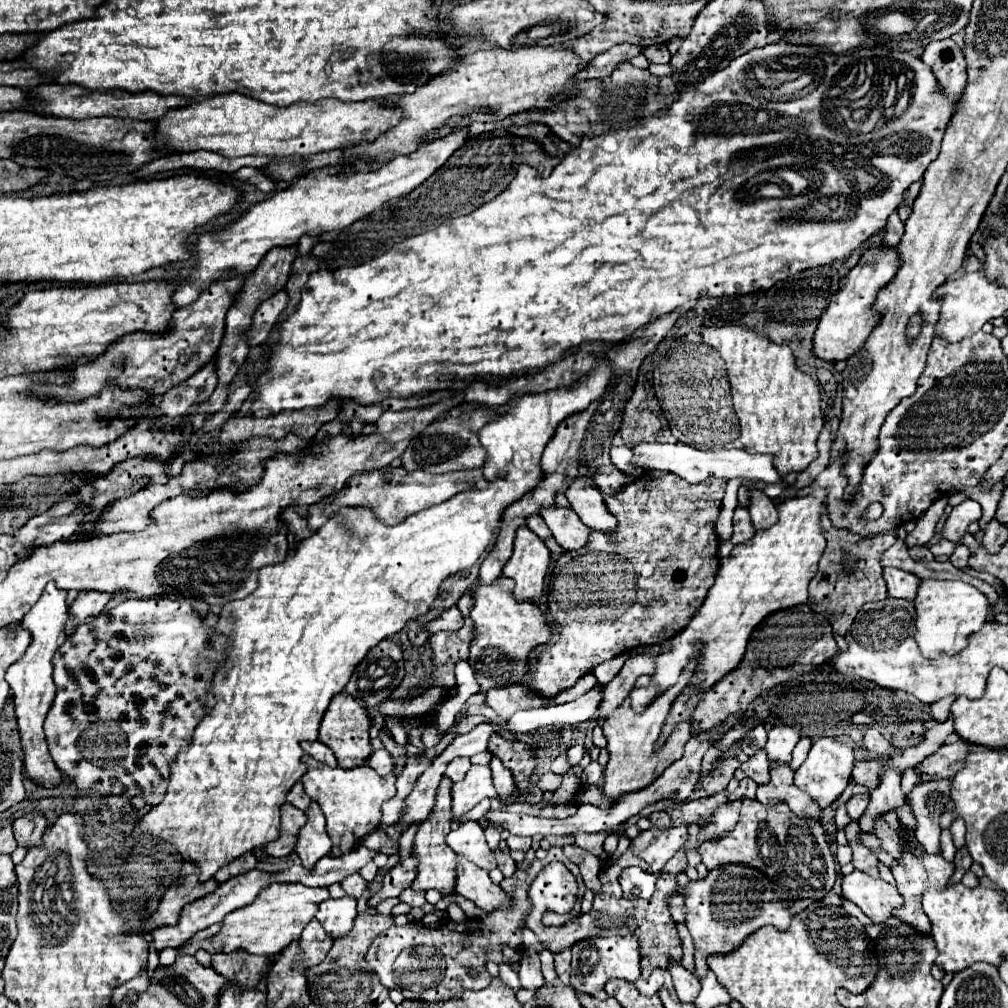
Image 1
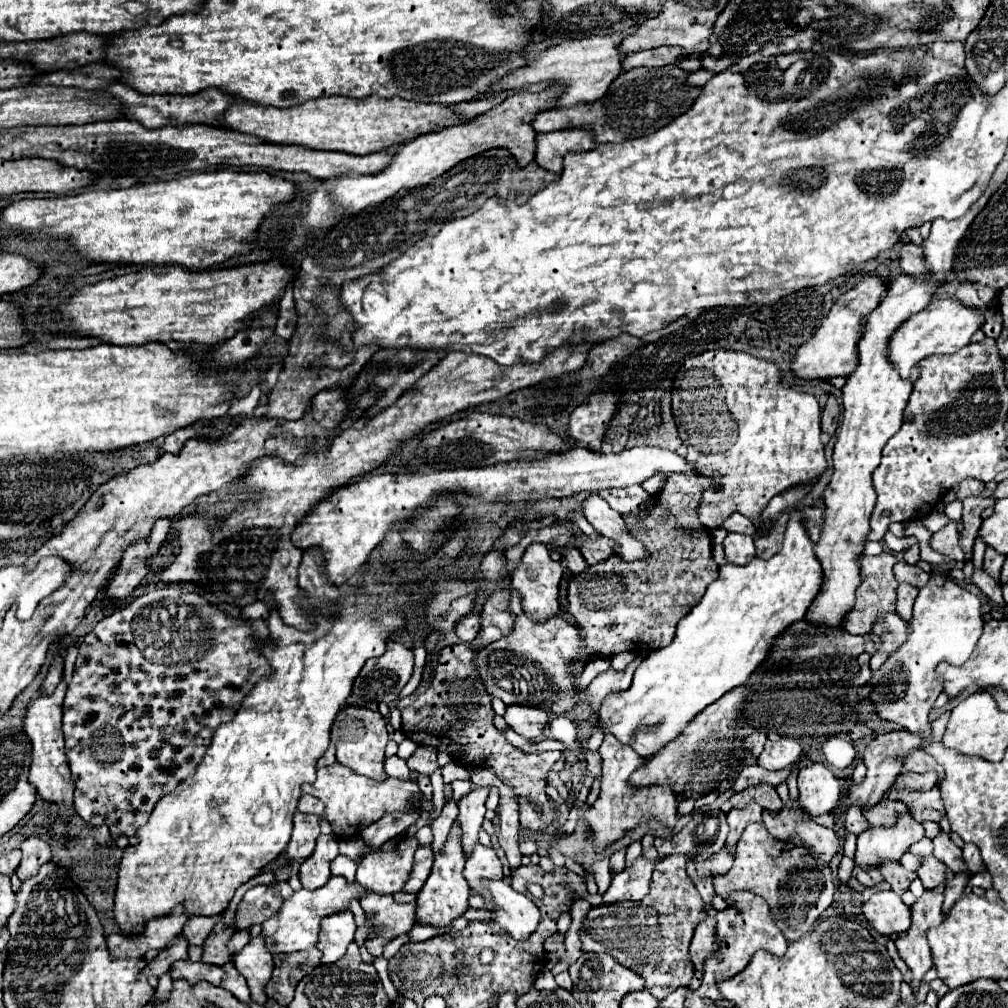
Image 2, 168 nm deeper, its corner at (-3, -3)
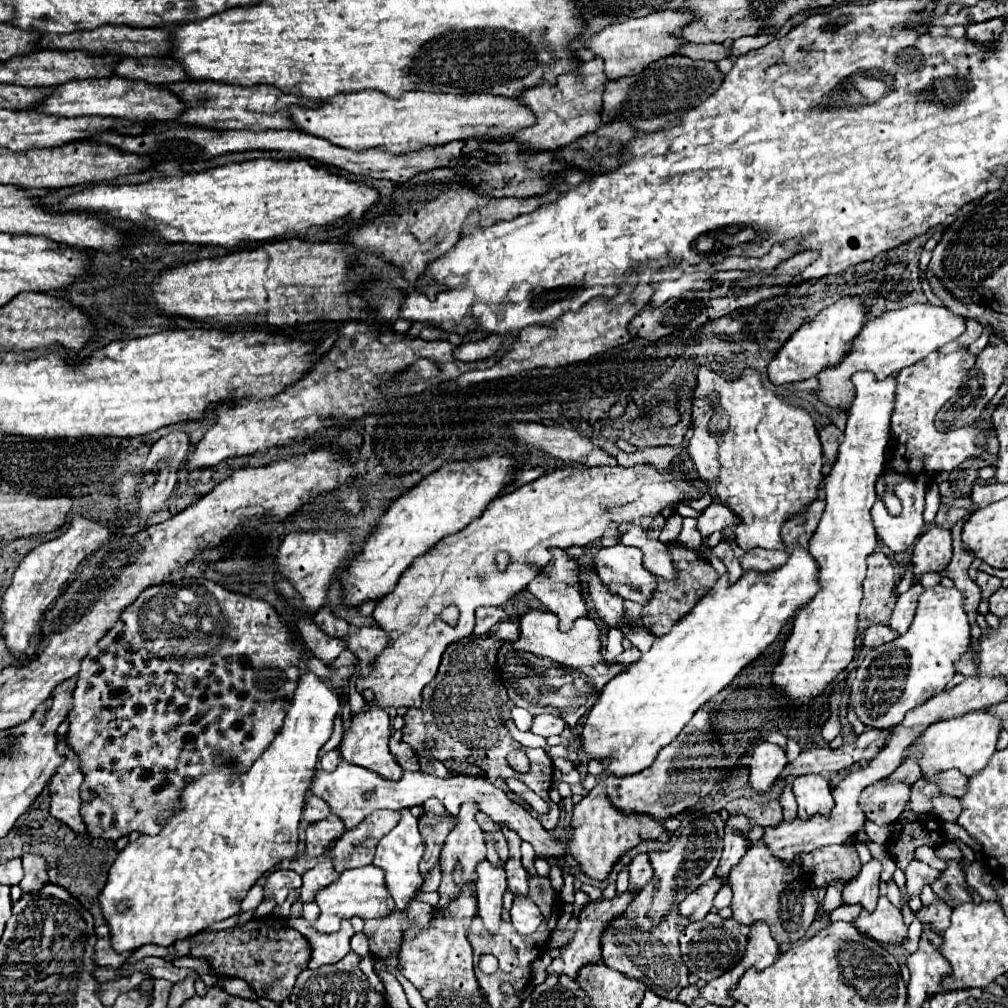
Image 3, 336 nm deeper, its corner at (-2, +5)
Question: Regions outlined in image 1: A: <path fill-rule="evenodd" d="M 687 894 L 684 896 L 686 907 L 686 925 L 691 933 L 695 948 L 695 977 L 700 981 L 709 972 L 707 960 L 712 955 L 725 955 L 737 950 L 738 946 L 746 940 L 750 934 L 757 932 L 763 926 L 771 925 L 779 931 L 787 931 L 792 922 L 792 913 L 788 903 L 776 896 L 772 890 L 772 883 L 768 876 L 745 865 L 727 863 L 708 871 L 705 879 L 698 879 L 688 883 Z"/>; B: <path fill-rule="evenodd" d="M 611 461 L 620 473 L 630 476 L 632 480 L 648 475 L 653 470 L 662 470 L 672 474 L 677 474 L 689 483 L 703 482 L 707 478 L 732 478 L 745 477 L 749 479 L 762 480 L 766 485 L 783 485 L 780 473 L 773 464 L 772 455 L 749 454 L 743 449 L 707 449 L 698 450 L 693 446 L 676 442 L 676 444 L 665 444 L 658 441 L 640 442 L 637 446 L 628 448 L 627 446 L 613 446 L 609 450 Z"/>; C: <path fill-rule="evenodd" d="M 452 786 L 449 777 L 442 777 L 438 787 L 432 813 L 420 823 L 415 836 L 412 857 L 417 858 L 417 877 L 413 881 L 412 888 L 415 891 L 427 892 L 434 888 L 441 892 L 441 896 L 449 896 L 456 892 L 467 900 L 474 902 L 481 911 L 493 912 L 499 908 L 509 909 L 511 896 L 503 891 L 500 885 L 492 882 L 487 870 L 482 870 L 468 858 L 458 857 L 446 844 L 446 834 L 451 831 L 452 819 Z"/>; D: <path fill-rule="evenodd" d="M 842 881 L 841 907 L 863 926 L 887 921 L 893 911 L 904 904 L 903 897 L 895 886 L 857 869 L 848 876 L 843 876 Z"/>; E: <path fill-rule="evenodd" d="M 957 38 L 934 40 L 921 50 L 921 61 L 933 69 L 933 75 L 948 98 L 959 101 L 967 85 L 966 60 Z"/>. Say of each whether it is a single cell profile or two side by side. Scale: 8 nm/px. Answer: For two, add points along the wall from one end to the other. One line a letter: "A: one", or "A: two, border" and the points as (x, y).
A: one
B: two, border (630, 448), (630, 463), (634, 467), (641, 469), (645, 474)
C: two, border (457, 856), (455, 874), (454, 891)
D: two, border (843, 895), (852, 901), (874, 923)
E: one

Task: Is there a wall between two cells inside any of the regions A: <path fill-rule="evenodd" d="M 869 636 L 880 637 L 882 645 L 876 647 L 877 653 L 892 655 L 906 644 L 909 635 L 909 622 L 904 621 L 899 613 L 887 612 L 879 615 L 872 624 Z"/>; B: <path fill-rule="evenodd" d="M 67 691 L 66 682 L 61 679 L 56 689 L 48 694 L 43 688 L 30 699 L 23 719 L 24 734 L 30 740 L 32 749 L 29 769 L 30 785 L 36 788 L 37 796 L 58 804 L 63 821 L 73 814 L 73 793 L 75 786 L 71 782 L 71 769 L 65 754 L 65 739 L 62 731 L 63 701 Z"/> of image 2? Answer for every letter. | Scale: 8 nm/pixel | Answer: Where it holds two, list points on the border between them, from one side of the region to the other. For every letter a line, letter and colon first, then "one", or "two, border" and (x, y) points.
A: one
B: one

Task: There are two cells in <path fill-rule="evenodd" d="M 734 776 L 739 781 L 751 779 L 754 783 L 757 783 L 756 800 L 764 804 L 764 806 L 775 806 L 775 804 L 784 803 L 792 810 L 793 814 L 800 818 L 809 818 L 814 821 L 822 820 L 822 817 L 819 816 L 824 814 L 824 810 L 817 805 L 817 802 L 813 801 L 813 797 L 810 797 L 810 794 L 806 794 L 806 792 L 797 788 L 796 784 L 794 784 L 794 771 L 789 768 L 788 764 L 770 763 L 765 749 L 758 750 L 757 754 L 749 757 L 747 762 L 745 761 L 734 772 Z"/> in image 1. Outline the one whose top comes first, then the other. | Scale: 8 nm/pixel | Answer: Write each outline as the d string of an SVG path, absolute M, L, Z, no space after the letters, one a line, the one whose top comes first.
M765 749L758 750L757 754L749 757L737 771L734 772L737 780L751 779L757 785L770 782L770 762Z
M770 763L770 782L758 785L756 800L764 806L784 803L796 816L814 821L821 821L822 817L819 816L824 814L824 810L813 801L813 797L794 784L794 771L788 764Z

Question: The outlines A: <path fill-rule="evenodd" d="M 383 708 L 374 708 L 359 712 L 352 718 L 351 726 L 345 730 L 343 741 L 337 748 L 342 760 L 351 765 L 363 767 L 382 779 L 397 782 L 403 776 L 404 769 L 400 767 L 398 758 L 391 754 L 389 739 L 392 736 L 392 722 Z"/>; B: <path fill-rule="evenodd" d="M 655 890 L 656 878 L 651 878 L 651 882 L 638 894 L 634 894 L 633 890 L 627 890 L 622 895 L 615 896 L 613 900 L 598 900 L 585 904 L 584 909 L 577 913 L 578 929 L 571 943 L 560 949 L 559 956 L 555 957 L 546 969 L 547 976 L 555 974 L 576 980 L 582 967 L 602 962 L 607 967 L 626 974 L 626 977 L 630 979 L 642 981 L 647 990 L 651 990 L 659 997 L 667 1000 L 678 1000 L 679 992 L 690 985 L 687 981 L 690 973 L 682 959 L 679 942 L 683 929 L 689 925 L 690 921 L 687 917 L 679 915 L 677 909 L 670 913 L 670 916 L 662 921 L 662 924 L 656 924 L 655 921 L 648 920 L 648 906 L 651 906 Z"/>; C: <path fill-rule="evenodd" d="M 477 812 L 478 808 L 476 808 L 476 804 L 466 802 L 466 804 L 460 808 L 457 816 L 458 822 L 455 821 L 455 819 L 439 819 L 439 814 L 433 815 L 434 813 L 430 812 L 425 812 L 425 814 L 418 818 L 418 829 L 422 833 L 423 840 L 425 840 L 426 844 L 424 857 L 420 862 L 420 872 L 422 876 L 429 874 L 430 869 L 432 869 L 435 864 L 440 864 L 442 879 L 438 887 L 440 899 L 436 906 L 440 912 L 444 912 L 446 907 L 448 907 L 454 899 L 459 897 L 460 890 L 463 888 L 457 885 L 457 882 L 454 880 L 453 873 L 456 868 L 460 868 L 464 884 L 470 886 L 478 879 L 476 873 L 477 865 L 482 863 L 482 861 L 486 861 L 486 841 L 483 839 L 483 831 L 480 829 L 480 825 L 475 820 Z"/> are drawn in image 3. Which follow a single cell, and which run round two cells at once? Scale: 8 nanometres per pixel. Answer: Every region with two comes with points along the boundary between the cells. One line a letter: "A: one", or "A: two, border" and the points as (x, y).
A: one
B: two, border (636, 894), (624, 911), (604, 929), (601, 936), (602, 961)
C: two, border (457, 822), (442, 844), (439, 862)

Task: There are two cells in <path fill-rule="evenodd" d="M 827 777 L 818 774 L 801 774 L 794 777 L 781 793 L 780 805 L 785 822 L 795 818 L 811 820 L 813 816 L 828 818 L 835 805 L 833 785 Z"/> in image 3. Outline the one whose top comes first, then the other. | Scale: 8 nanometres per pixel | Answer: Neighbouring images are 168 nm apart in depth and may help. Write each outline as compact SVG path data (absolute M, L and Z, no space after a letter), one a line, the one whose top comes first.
M801 774L790 781L798 806L798 819L830 816L835 802L832 796L833 785L829 785L827 781L827 777L818 774Z
M788 784L781 793L780 805L782 807L785 822L792 822L798 818L798 806L792 792L792 786Z

